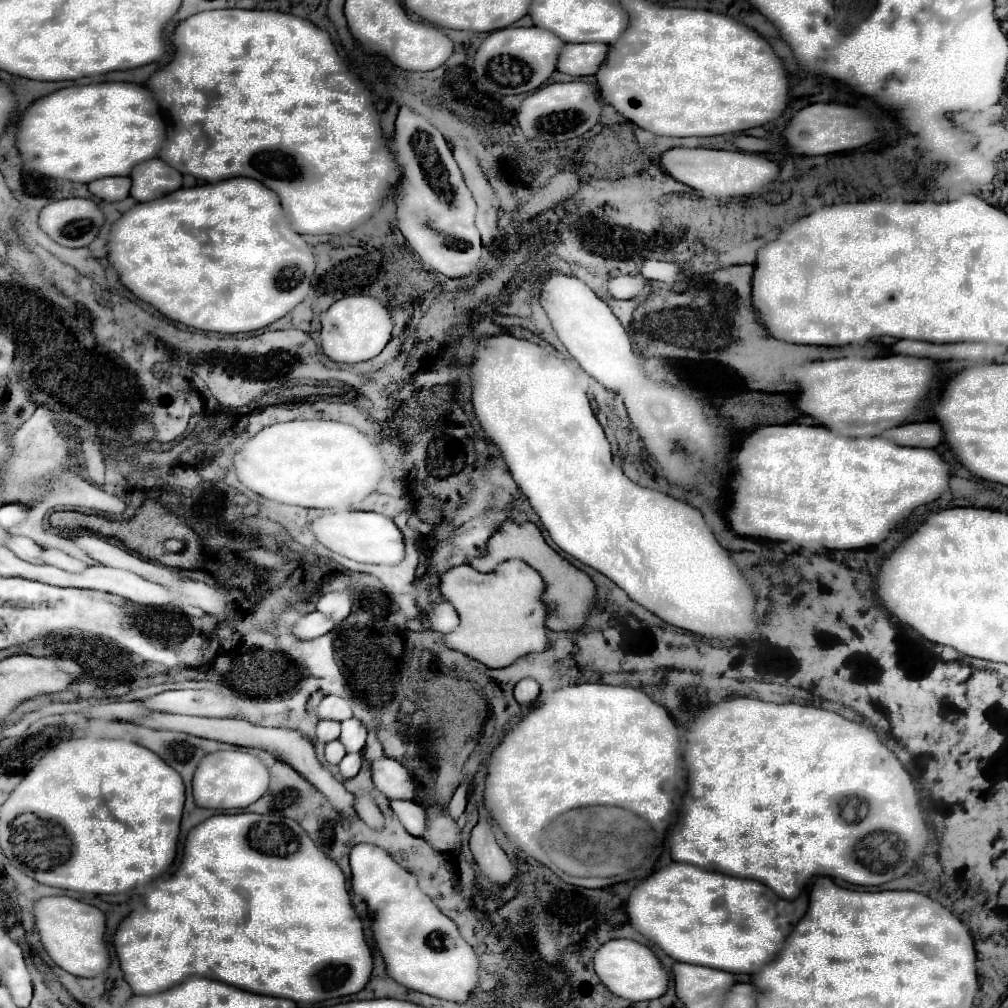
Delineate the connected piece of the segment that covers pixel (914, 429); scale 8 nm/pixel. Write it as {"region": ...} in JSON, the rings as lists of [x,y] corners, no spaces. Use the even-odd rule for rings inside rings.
{"region":[[[916,422],[890,428],[882,432],[880,438],[910,448],[934,448],[942,442],[942,432],[936,422]]]}

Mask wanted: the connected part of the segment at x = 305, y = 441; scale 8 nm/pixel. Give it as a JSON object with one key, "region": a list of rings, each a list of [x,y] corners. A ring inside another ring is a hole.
{"region":[[[294,420],[272,424],[248,438],[234,454],[234,470],[238,480],[252,492],[282,504],[304,508],[348,508],[374,492],[378,480],[386,474],[380,444],[374,444],[358,428],[330,420]]]}

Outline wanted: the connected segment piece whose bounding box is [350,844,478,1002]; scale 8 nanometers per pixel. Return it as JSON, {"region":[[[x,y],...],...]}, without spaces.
{"region":[[[372,844],[354,846],[350,868],[354,894],[360,894],[374,914],[372,934],[388,976],[410,990],[452,1002],[466,1002],[466,996],[478,986],[476,952],[460,936],[456,924],[418,888],[414,874],[398,866],[386,850]]]}

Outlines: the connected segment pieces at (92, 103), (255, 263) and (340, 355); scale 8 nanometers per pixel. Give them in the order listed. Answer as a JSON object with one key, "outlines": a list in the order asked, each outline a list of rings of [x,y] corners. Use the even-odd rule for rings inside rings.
{"outlines":[[[[104,82],[56,90],[44,98],[34,100],[16,122],[16,148],[24,166],[46,178],[82,184],[106,178],[108,174],[128,176],[136,164],[158,156],[162,140],[166,140],[166,122],[158,110],[156,100],[144,86],[128,82]]],[[[230,178],[230,180],[222,180],[216,184],[204,184],[204,186],[194,186],[194,188],[180,188],[172,194],[166,194],[158,200],[150,200],[150,202],[142,202],[132,206],[130,210],[126,210],[110,228],[108,234],[108,244],[106,244],[106,258],[110,262],[110,266],[114,268],[114,272],[118,274],[120,282],[142,302],[154,306],[162,316],[180,322],[184,326],[196,328],[196,330],[204,330],[204,332],[220,332],[220,334],[238,334],[238,332],[252,332],[252,330],[260,330],[276,320],[280,320],[282,316],[286,316],[296,304],[300,304],[308,290],[310,290],[310,278],[314,272],[314,256],[312,250],[308,248],[308,244],[304,242],[304,238],[300,234],[296,234],[290,228],[290,222],[286,220],[286,214],[280,206],[278,196],[268,190],[264,184],[258,184],[258,180],[248,180],[248,178]]],[[[344,296],[334,302],[322,318],[320,346],[324,354],[338,364],[358,364],[378,356],[392,334],[392,316],[384,304],[372,296]]]]}

